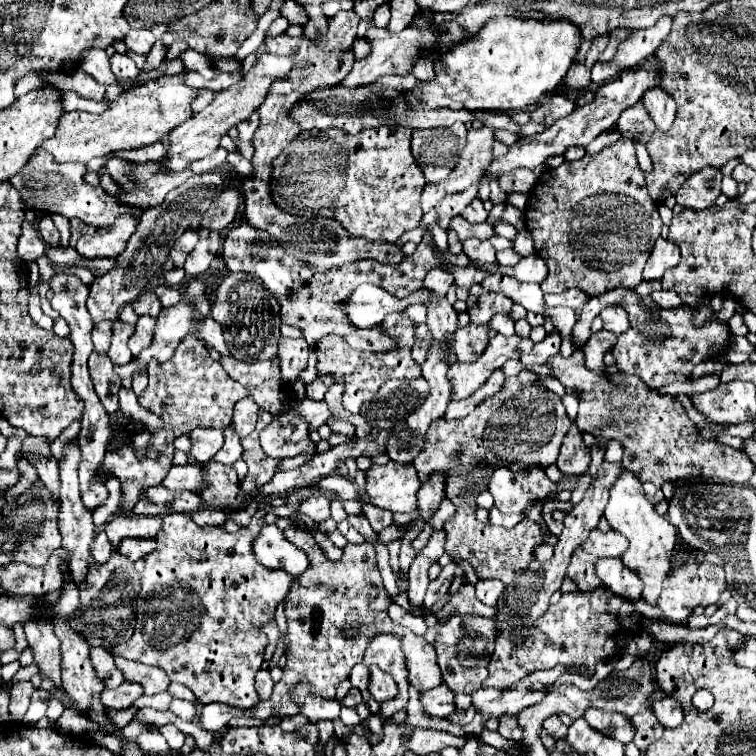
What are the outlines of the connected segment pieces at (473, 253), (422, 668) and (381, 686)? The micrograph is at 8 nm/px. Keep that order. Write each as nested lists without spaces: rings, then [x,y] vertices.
[[[467,239],[463,243],[463,251],[467,253],[467,257],[473,261],[473,263],[479,263],[479,265],[493,265],[497,261],[495,257],[495,249],[489,241],[479,241],[479,239]]]
[[[413,635],[413,661],[407,661],[407,671],[409,683],[417,691],[429,691],[443,681],[435,661],[435,649],[423,637]]]
[[[371,665],[371,681],[369,681],[369,691],[377,701],[387,701],[397,695],[397,683],[393,677],[385,671],[381,671],[377,665]]]

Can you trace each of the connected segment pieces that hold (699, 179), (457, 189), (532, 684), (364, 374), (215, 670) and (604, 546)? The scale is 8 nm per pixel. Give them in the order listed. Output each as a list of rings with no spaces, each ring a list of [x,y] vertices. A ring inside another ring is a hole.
[[[703,169],[693,177],[689,177],[689,181],[685,181],[679,187],[675,197],[681,207],[701,211],[711,207],[715,199],[721,195],[719,187],[721,187],[721,173],[717,169]]]
[[[481,125],[471,127],[467,132],[467,143],[464,147],[465,157],[451,172],[450,194],[461,193],[475,181],[479,181],[491,163],[491,145],[495,141],[495,129]]]
[[[549,669],[549,671],[535,671],[531,677],[525,677],[511,689],[477,689],[473,697],[473,707],[481,715],[483,723],[489,717],[503,717],[503,715],[519,715],[525,707],[539,703],[545,693],[541,691],[541,683],[551,685],[555,679],[563,675],[563,669]]]
[[[394,312],[389,314],[380,324],[381,328],[387,335],[393,339],[397,339],[397,349],[393,349],[391,353],[367,353],[367,351],[359,351],[359,349],[351,349],[347,343],[339,341],[337,337],[329,339],[329,345],[319,345],[317,347],[317,355],[319,355],[319,375],[333,375],[337,383],[345,383],[345,395],[343,395],[343,407],[351,413],[359,413],[361,405],[365,401],[371,401],[375,397],[375,393],[379,391],[379,387],[387,381],[387,379],[403,379],[403,381],[411,381],[415,377],[421,377],[421,367],[411,359],[411,347],[413,347],[413,339],[415,339],[415,321],[407,319],[403,313]],[[403,325],[407,325],[409,329],[401,329]]]
[[[287,493],[273,497],[269,507],[257,509],[251,523],[241,527],[237,533],[227,533],[223,527],[201,527],[191,521],[189,513],[165,515],[163,527],[155,537],[157,549],[145,557],[133,637],[111,647],[111,655],[161,667],[171,681],[189,687],[201,705],[217,701],[239,709],[255,707],[261,699],[255,691],[253,677],[261,669],[263,651],[267,647],[267,635],[261,631],[261,627],[273,619],[275,607],[287,596],[294,578],[281,569],[269,569],[261,565],[255,559],[251,545],[265,525],[263,517],[287,505],[287,499]]]
[[[593,529],[589,539],[573,551],[567,577],[575,581],[579,591],[593,591],[599,587],[599,579],[595,579],[591,565],[595,565],[599,557],[619,557],[627,548],[628,540],[621,533],[609,531],[605,535],[599,529]]]

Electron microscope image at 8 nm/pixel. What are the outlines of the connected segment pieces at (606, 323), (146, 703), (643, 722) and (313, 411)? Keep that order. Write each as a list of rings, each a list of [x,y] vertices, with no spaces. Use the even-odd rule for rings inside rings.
[[[615,305],[615,307],[607,307],[601,311],[601,319],[603,319],[603,329],[621,335],[629,329],[629,321],[627,321],[627,313],[623,307]]]
[[[161,693],[161,695],[153,696],[143,695],[135,701],[134,706],[138,707],[140,710],[143,708],[152,708],[157,711],[167,711],[171,701],[173,701],[171,693]]]
[[[647,709],[647,711],[643,711],[643,713],[635,715],[635,717],[631,717],[631,721],[633,721],[635,729],[637,729],[633,743],[641,751],[645,751],[651,743],[655,743],[663,735],[663,731],[665,731],[665,727],[657,721],[657,717],[655,717],[655,713],[651,709]]]
[[[301,399],[299,401],[299,413],[311,421],[311,431],[317,431],[321,425],[325,425],[329,419],[335,419],[327,407],[325,401],[311,401],[311,399]]]

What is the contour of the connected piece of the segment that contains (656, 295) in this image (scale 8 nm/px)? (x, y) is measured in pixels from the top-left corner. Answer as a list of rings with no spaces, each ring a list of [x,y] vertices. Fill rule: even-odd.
[[[669,290],[656,291],[651,294],[651,298],[660,307],[679,307],[679,305],[683,305],[683,301],[679,299],[679,295],[677,295],[675,291]]]

